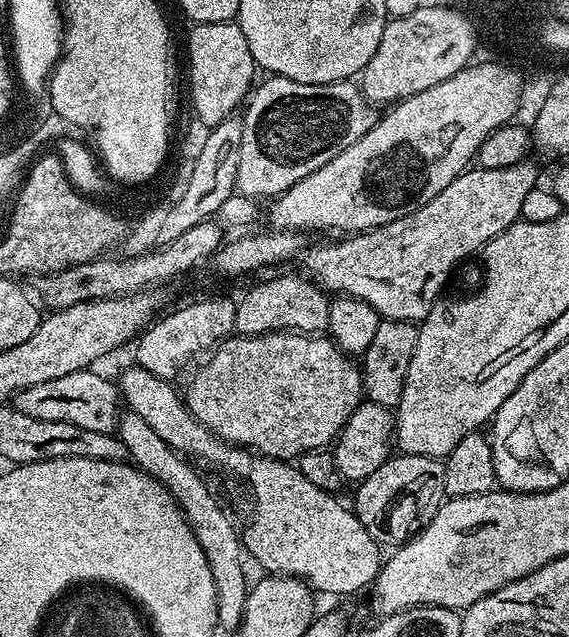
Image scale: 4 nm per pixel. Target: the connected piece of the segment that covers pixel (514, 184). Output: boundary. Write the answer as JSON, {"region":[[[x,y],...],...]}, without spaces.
{"region":[[[530,160],[518,161],[509,167],[496,169],[468,168],[441,195],[429,199],[416,213],[405,215],[378,229],[369,229],[347,235],[344,241],[335,241],[332,245],[319,245],[316,249],[308,248],[306,272],[324,290],[335,295],[356,297],[369,303],[379,313],[380,318],[389,321],[422,322],[427,312],[435,306],[444,292],[443,284],[447,276],[455,269],[458,261],[466,259],[470,253],[478,254],[483,246],[500,233],[508,229],[514,221],[520,220],[523,204],[527,196],[535,189],[535,169]]]}

